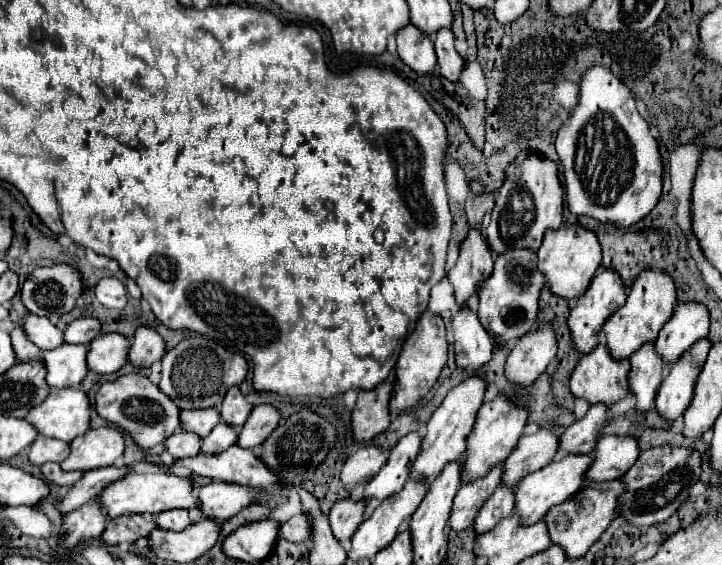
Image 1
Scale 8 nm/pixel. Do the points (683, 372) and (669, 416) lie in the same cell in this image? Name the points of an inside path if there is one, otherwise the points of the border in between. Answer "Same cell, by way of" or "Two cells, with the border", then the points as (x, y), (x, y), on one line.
Same cell, by way of (671, 404)

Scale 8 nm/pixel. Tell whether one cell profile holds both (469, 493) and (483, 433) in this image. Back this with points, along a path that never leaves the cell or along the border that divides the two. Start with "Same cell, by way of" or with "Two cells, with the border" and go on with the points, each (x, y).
Two cells, with the border (462, 484), (475, 482), (480, 478), (484, 478), (484, 476), (487, 476), (488, 472), (490, 472), (490, 470), (494, 468), (494, 466), (503, 465)

